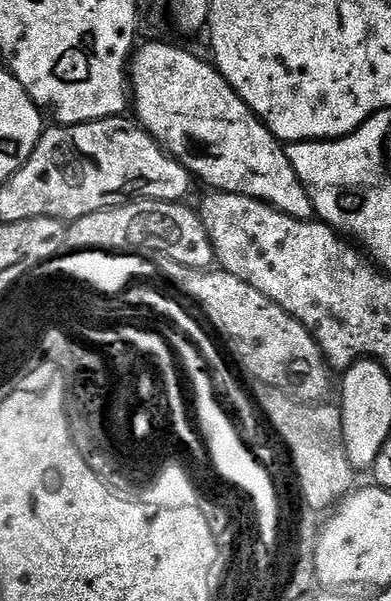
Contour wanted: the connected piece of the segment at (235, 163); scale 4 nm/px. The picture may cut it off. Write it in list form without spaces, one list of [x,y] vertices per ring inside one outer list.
[[[147,40],[142,43],[134,51],[133,57],[129,63],[129,90],[133,95],[133,114],[140,126],[143,127],[147,133],[155,137],[156,142],[171,155],[172,158],[177,159],[179,163],[191,174],[192,179],[204,182],[205,185],[211,186],[212,191],[222,192],[224,194],[240,194],[241,196],[249,196],[261,200],[265,204],[269,204],[273,208],[277,208],[281,212],[285,212],[285,216],[293,216],[302,222],[312,221],[316,217],[313,204],[309,200],[309,196],[305,192],[305,188],[300,184],[297,172],[293,172],[293,164],[289,164],[289,156],[287,155],[284,143],[280,142],[271,134],[269,129],[259,117],[251,112],[251,109],[245,104],[245,100],[241,100],[241,96],[237,96],[237,92],[229,85],[223,77],[220,76],[219,71],[215,69],[210,61],[202,62],[195,54],[190,54],[187,50],[182,50],[179,46],[170,46],[167,42],[151,42]]]

